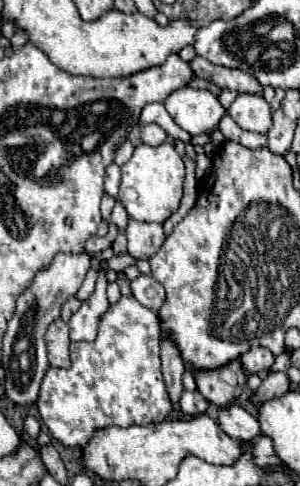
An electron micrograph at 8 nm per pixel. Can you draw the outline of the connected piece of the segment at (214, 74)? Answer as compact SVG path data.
M197 56L195 60L189 62L197 78L205 78L209 82L215 82L219 88L227 90L237 90L237 92L249 92L249 94L261 94L263 86L259 80L243 70L237 68L225 68L225 66L215 66L209 60L203 60Z

